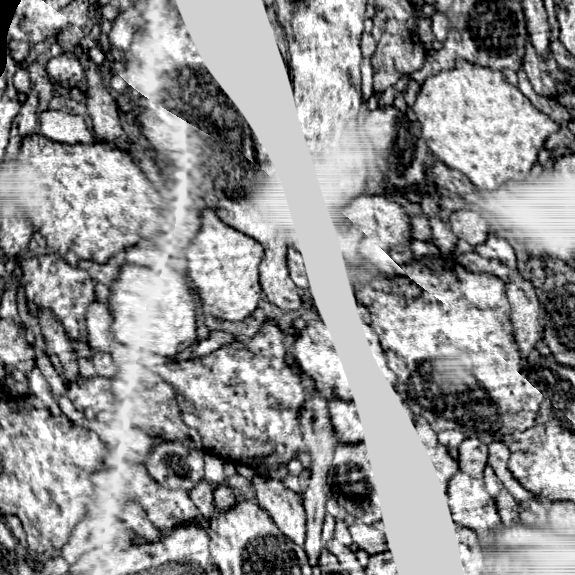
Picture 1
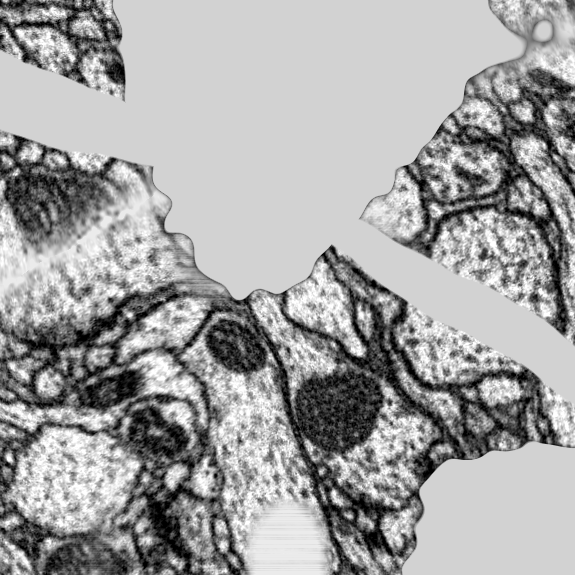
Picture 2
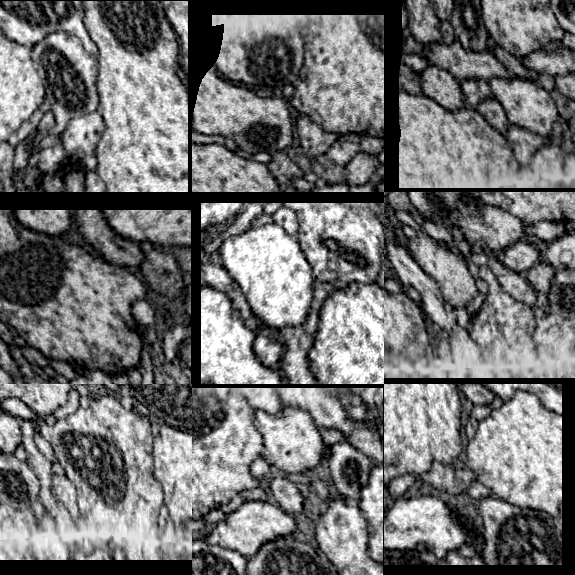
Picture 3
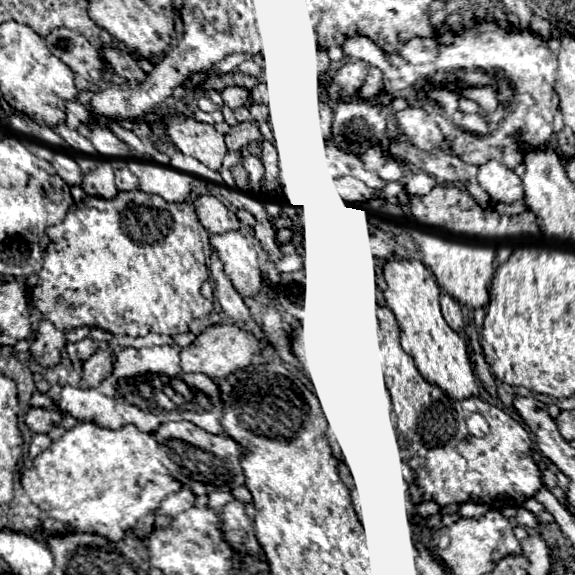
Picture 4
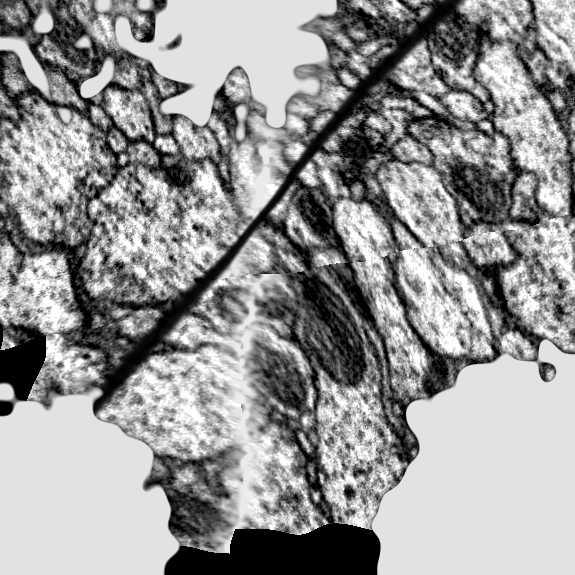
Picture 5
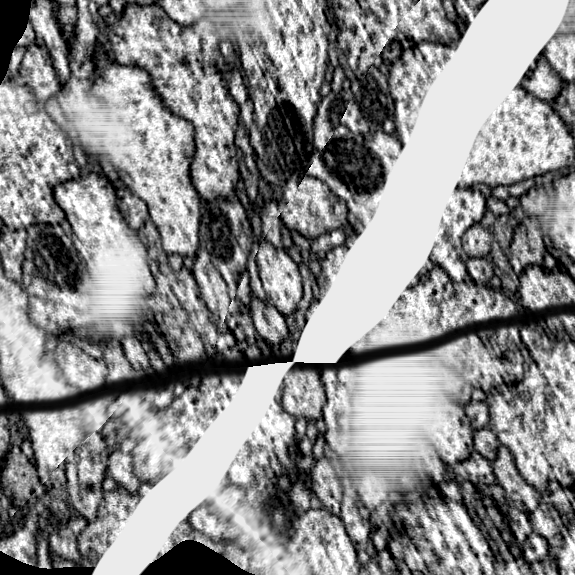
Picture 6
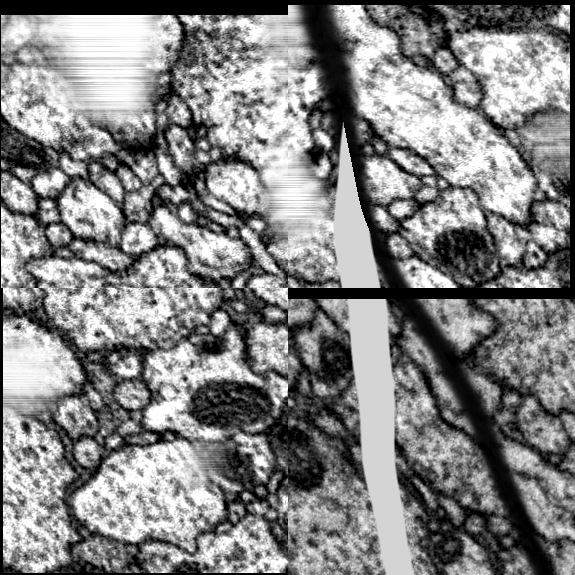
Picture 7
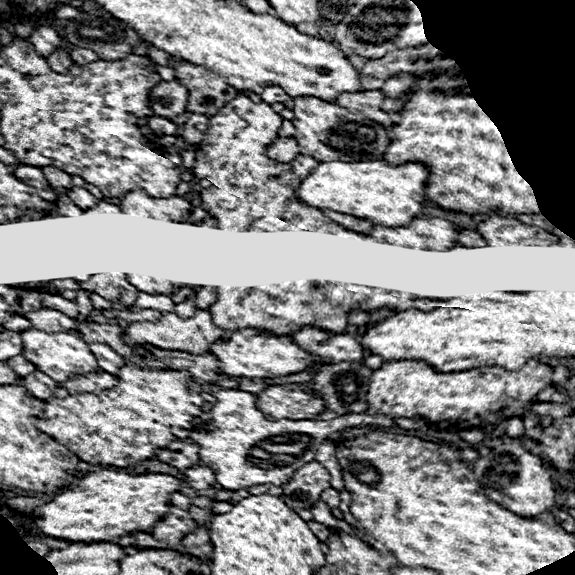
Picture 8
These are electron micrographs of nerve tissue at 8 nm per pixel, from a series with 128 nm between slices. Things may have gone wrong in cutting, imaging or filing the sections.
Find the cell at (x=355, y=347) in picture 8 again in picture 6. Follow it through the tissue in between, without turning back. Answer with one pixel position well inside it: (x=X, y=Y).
(x=214, y=291)

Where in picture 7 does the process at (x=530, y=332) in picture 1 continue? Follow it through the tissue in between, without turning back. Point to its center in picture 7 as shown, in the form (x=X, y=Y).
(x=73, y=412)

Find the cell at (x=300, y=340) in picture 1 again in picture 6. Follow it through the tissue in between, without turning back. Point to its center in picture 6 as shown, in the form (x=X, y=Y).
(x=282, y=282)

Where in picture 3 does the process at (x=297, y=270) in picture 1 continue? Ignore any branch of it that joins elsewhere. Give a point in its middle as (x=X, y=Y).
(x=287, y=497)

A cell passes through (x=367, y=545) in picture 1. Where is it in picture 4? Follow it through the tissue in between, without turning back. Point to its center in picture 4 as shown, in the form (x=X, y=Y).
(x=112, y=147)

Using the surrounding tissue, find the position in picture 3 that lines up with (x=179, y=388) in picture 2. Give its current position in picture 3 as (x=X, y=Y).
(x=76, y=29)

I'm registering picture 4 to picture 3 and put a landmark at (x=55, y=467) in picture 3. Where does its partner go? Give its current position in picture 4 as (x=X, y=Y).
(x=407, y=102)

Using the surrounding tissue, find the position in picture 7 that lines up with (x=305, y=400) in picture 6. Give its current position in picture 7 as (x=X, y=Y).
(x=220, y=161)

